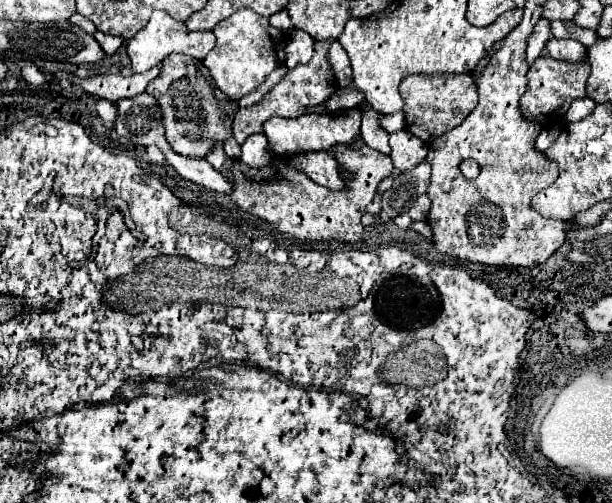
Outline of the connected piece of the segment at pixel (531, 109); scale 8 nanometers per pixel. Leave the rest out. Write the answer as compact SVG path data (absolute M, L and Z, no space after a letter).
M544 55L528 71L528 87L526 87L526 93L520 99L522 117L526 121L540 123L542 127L562 121L570 103L574 99L586 97L588 75L590 75L588 63L566 63L566 61L560 61L560 59L552 59L550 55Z

